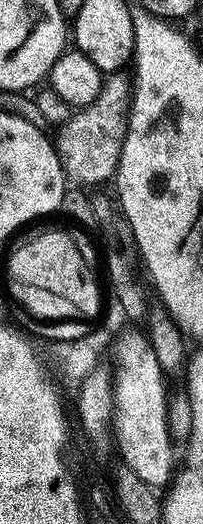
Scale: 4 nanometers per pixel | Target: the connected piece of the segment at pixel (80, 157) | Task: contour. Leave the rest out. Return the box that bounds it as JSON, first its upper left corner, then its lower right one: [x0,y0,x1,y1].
[54,72,132,184]

